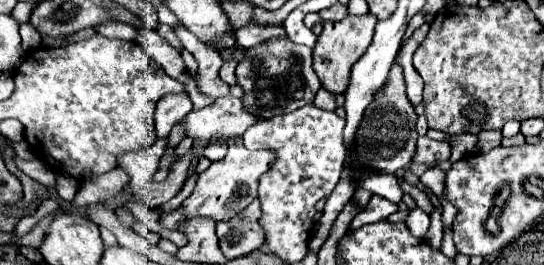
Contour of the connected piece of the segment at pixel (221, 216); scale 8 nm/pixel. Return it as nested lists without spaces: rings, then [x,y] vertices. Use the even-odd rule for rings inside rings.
[[[236,141],[236,145],[228,147],[228,153],[224,159],[212,161],[212,165],[204,173],[200,173],[192,195],[176,211],[162,217],[160,223],[166,229],[178,229],[180,221],[186,217],[204,215],[204,217],[210,217],[214,221],[224,221],[228,217],[234,217],[246,205],[250,205],[252,199],[258,195],[258,181],[260,181],[262,173],[266,173],[268,167],[274,163],[274,159],[276,159],[276,153],[272,153],[268,149],[250,151],[240,141]]]

